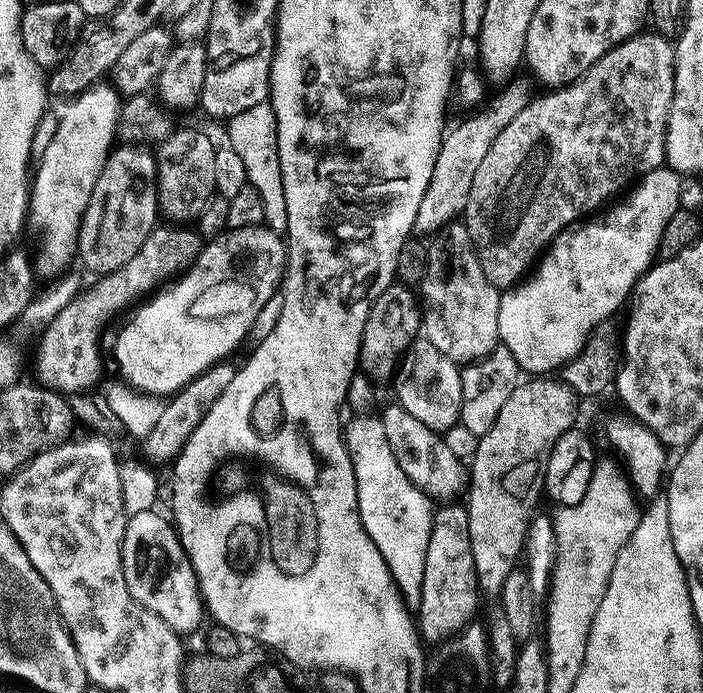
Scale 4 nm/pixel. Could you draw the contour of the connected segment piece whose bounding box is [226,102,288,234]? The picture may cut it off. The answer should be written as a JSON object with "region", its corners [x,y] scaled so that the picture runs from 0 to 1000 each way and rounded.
{"region":[[[385,149],[358,150],[356,159],[344,159],[344,165],[323,175],[321,185],[324,185],[323,212],[330,214],[333,222],[339,222],[339,228],[344,228],[344,240],[350,240],[353,264],[361,268],[361,274],[367,274],[367,286],[373,286],[376,323],[395,336],[408,336],[407,274],[403,268],[397,228],[395,182]]]}

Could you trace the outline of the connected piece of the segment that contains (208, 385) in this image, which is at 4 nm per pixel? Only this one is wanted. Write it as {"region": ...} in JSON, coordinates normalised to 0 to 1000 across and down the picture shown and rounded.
{"region":[[[310,524],[267,553],[265,558],[248,569],[230,586],[228,603],[205,629],[208,632],[202,646],[211,658],[208,661],[212,668],[236,667],[239,670],[249,665],[250,658],[263,646],[263,641],[269,636],[276,620],[282,618],[283,609],[287,609],[287,603],[293,600],[300,586],[304,586],[304,580],[314,573],[316,564],[327,557],[327,551],[333,548],[336,534],[337,527],[334,524]]]}

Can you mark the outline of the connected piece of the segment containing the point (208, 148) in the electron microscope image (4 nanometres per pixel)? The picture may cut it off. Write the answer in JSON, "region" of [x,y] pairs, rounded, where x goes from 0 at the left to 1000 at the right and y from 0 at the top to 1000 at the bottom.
{"region":[[[252,183],[225,214],[222,258],[225,261],[225,300],[245,320],[273,320],[309,281],[304,263],[304,228],[309,209],[290,190]]]}

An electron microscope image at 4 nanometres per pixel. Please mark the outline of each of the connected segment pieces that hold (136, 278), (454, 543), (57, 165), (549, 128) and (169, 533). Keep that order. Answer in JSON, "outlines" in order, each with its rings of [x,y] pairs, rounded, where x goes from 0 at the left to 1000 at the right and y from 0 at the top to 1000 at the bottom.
{"outlines":[[[[223,326],[213,343],[202,349],[202,361],[196,361],[179,384],[144,397],[132,416],[121,414],[74,468],[61,475],[63,486],[51,508],[51,537],[64,560],[78,560],[91,569],[119,569],[135,561],[131,558],[148,537],[148,519],[142,515],[142,478],[148,466],[168,455],[174,444],[181,446],[223,420],[235,405],[266,390],[284,371],[287,341],[277,328],[239,328],[245,329]]],[[[632,724],[615,740],[612,782],[606,782],[606,823],[600,823],[600,857],[589,893],[599,925],[620,932],[643,922],[673,899],[686,856],[677,833],[674,794],[669,794],[669,747],[654,724]]],[[[138,118],[125,131],[114,134],[98,150],[102,152],[98,153],[97,163],[85,167],[85,180],[74,195],[71,211],[65,211],[63,221],[54,227],[53,237],[57,238],[53,242],[50,238],[48,253],[43,260],[37,313],[41,325],[53,323],[63,333],[63,369],[77,385],[87,385],[85,388],[101,382],[104,380],[101,375],[105,375],[110,368],[114,349],[114,317],[128,291],[128,280],[134,280],[139,251],[145,251],[145,240],[151,240],[154,227],[159,224],[161,212],[168,202],[174,139],[158,120]]],[[[929,43],[912,45],[856,78],[839,101],[812,121],[757,141],[707,196],[674,254],[657,310],[677,371],[704,416],[721,418],[738,410],[794,336],[852,307],[912,255],[946,241],[960,88],[962,71],[954,56]]],[[[218,736],[182,746],[174,782],[174,817],[179,846],[185,857],[208,880],[225,886],[230,898],[257,915],[273,912],[289,895],[293,879],[284,864],[284,847],[279,838],[279,824],[259,788],[256,772],[238,743],[226,745]]]]}

